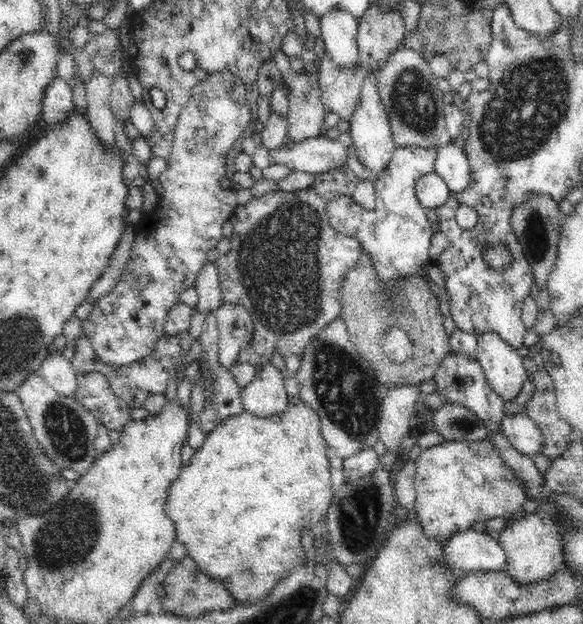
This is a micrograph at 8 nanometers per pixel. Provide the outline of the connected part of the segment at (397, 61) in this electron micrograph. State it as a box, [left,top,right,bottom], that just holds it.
[375,46,453,149]

